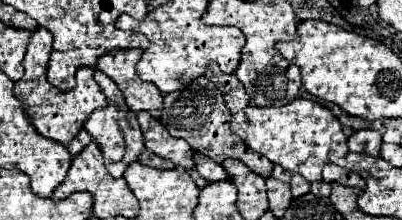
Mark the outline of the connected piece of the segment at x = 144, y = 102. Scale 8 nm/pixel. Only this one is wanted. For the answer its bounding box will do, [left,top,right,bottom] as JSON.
[97,49,163,119]

